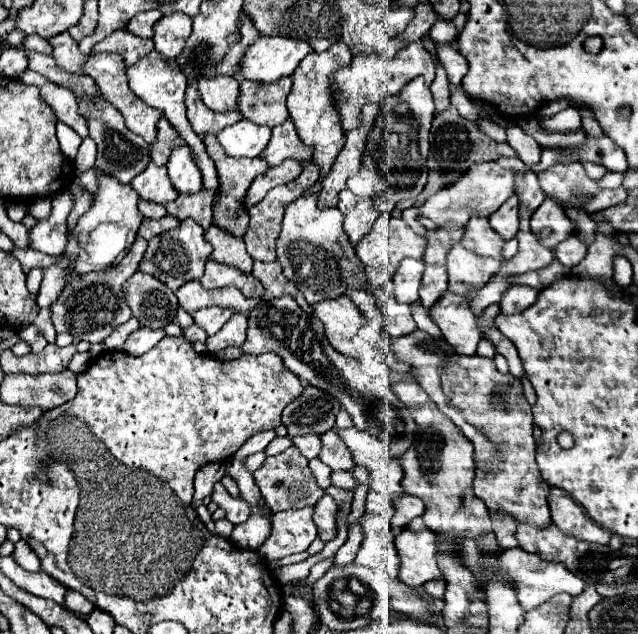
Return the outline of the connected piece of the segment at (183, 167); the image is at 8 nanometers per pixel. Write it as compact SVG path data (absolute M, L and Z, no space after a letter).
M188 145L176 147L168 161L168 175L178 193L196 193L202 189L202 173Z

